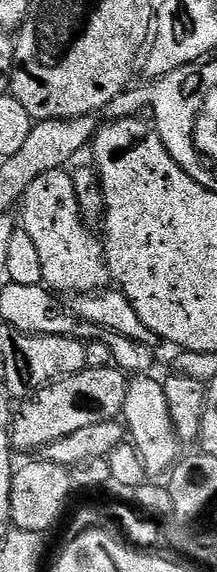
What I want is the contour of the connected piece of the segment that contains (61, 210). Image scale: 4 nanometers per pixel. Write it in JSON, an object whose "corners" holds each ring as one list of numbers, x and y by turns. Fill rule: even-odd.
{"corners":[[67,169,48,171,38,176,26,188,19,210,19,225,30,232,30,240,34,240,38,247,43,285,67,296,89,294,91,290,103,290,109,285,110,275,108,264,104,261,104,247,101,239,97,235,95,238,93,231,84,225,84,217,80,215,78,200,74,196,72,176]]}

